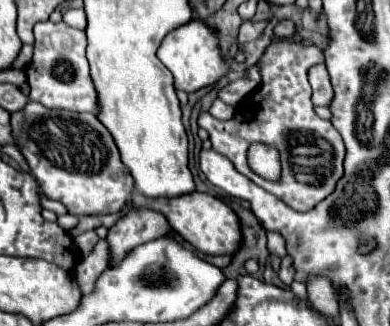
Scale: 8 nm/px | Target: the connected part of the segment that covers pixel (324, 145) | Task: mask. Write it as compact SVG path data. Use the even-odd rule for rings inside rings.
M288 40L274 42L260 58L260 88L236 108L236 116L232 120L216 120L212 114L202 112L198 118L198 126L208 130L212 148L218 154L226 156L234 164L234 168L250 178L254 184L300 212L314 208L314 204L332 194L336 182L342 178L344 172L342 136L336 132L336 128L332 128L332 122L322 120L314 112L314 104L310 100L312 88L308 82L308 70L320 62L324 62L322 48L304 48ZM254 142L264 142L278 148L282 160L282 180L278 184L262 180L250 170L246 162L246 150Z

